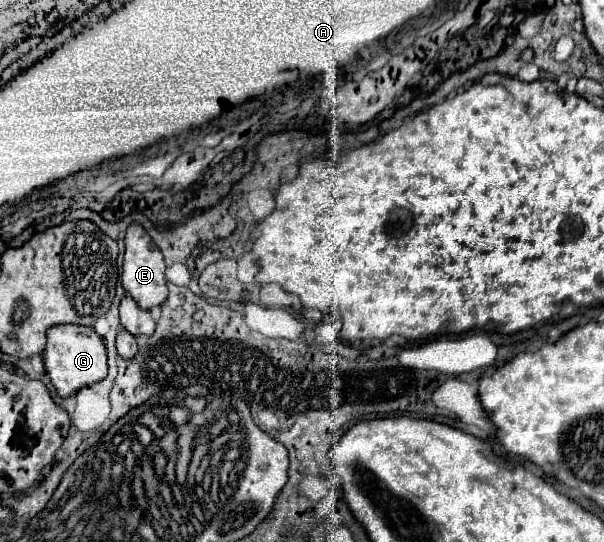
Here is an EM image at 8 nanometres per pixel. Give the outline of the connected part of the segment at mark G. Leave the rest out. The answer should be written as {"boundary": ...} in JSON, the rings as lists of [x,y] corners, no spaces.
{"boundary":[[[81,325],[51,327],[47,331],[47,347],[43,351],[43,363],[59,397],[69,397],[79,389],[99,383],[107,377],[107,351],[103,339],[93,331],[93,327],[81,327]]]}

